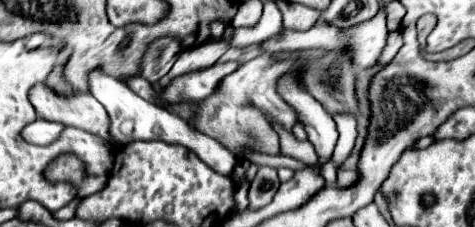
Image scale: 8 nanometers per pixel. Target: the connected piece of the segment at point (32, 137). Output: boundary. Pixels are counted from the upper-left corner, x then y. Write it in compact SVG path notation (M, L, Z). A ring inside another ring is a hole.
M34 120L22 130L22 138L28 144L52 144L64 130L64 124L58 122L48 122L48 120Z

